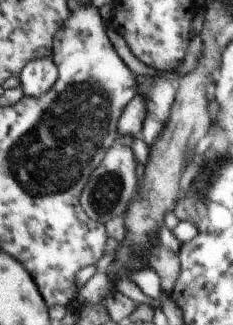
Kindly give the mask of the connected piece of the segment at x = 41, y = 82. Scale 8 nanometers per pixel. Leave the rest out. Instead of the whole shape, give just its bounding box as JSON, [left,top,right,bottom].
[19,58,59,98]

